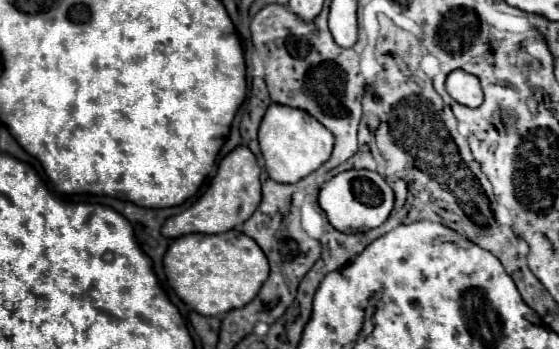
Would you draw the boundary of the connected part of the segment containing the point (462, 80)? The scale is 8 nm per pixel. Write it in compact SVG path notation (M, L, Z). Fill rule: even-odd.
M453 70L447 76L447 92L453 100L457 100L463 106L477 108L483 102L483 90L479 84L479 78L465 70Z

